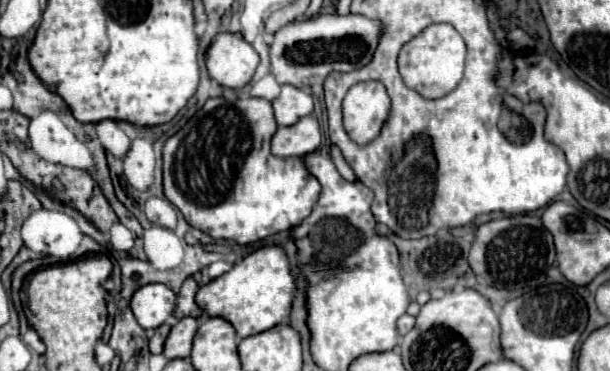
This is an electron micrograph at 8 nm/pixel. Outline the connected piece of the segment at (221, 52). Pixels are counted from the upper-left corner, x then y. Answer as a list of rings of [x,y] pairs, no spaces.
[[[219,33],[207,51],[205,63],[209,75],[219,85],[243,89],[259,65],[259,55],[253,45],[243,39],[243,35]]]

